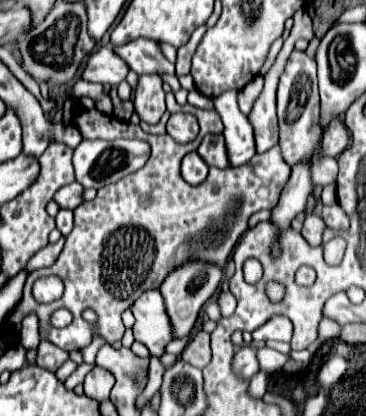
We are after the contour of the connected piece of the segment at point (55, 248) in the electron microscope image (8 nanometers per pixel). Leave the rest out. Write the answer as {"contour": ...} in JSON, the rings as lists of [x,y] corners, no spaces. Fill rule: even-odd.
{"contour":[[[61,237],[55,245],[47,245],[43,251],[39,251],[35,257],[31,257],[31,261],[27,263],[25,269],[35,271],[35,269],[39,269],[39,267],[49,267],[49,265],[53,265],[53,263],[57,261],[63,245],[65,245],[65,237]]]}

